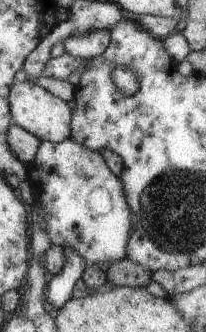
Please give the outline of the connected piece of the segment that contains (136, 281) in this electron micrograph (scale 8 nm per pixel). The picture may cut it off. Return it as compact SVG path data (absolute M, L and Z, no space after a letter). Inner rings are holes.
M125 257L112 262L106 271L106 278L113 288L123 286L146 288L152 281L151 274L152 272L146 270L142 265Z

